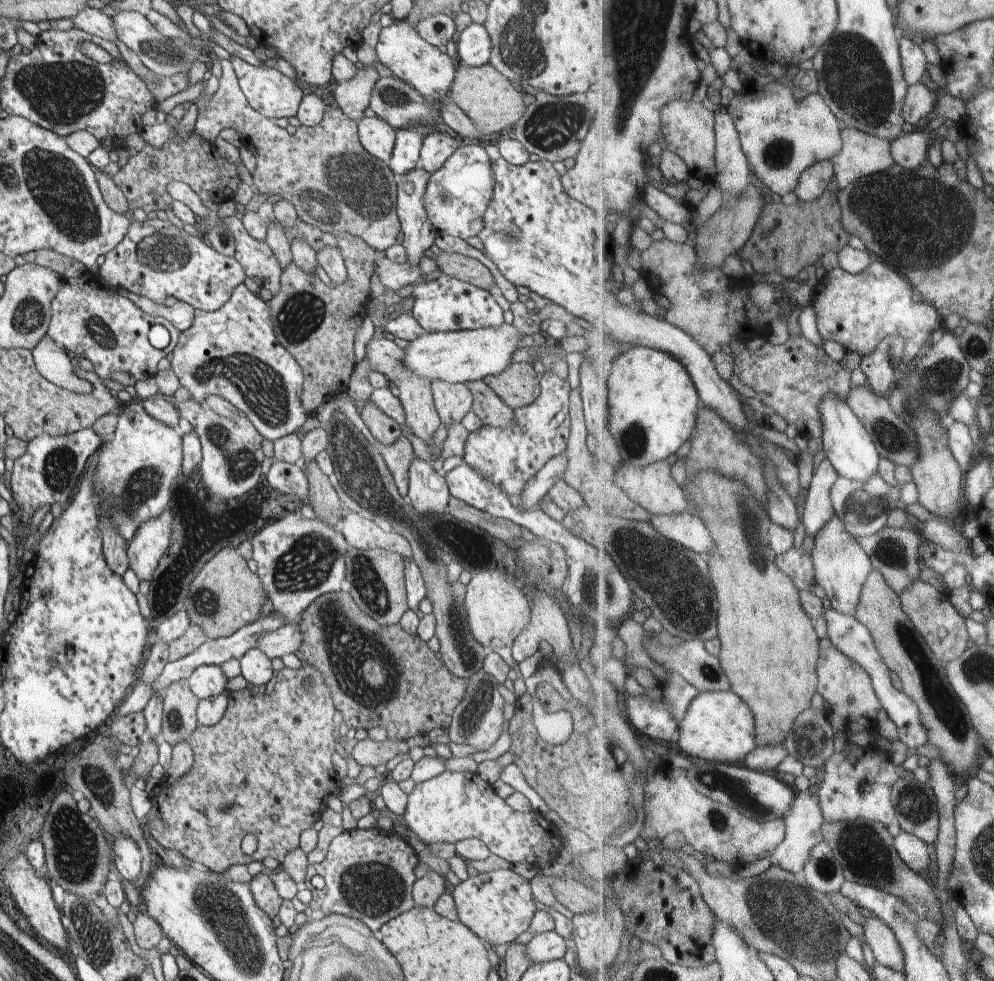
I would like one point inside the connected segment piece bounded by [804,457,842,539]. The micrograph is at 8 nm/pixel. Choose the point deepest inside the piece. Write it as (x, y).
(820, 508)

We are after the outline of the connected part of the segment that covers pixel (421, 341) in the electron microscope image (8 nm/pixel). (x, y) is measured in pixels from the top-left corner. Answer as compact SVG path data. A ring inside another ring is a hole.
M504 323L498 328L480 328L450 332L424 333L418 340L410 341L403 350L403 368L410 373L424 376L431 381L441 380L449 383L466 383L497 375L512 364L520 341L525 337L513 324Z

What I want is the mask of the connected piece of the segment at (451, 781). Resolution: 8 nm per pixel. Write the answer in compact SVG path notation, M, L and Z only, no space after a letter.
M445 770L430 780L415 783L408 795L406 812L401 816L404 826L418 836L425 845L438 842L457 842L477 838L491 853L508 860L511 865L528 862L535 868L565 858L564 842L560 830L539 811L527 813L510 808L494 792L493 785L478 773Z

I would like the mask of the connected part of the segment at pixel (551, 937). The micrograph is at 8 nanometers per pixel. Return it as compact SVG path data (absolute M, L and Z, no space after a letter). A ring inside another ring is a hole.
M546 931L534 936L526 944L526 954L533 964L550 962L556 959L570 958L571 947L570 943L555 931Z

